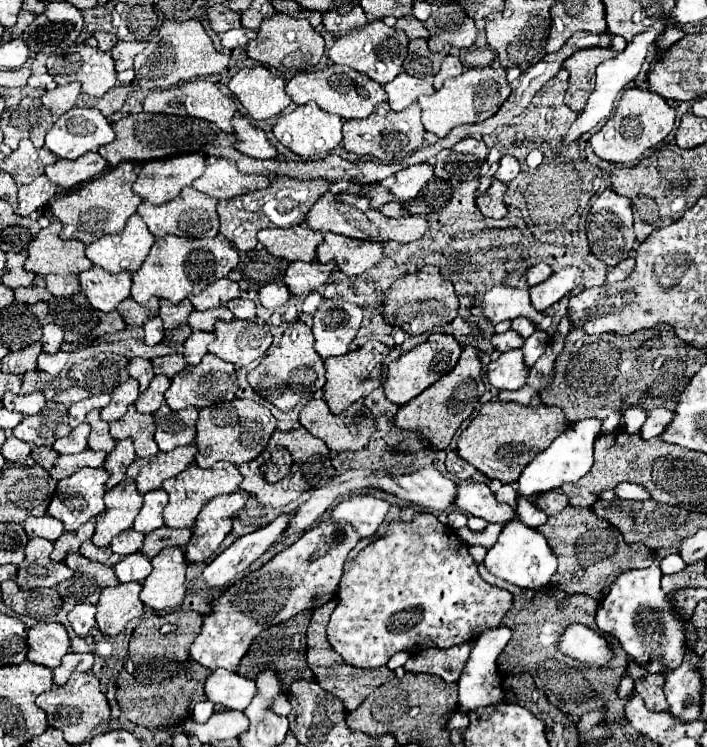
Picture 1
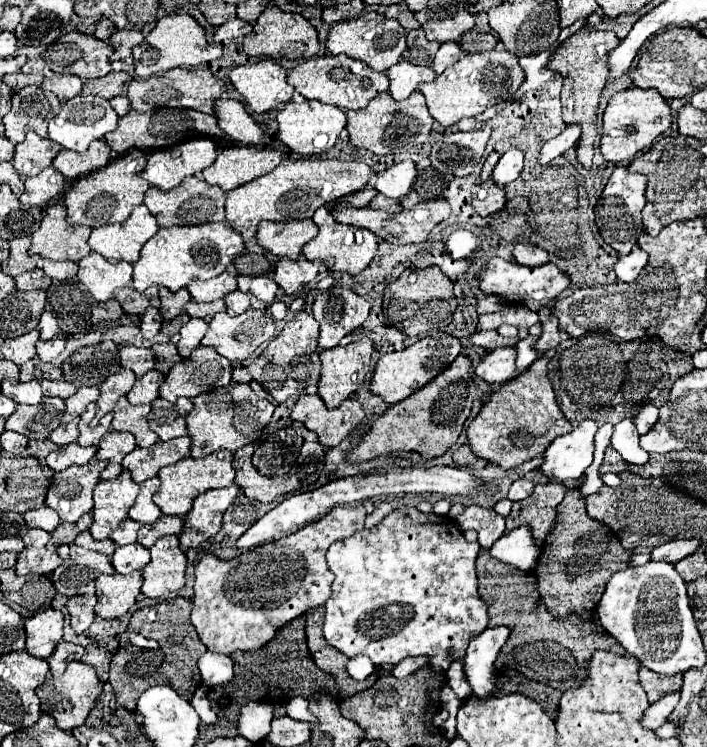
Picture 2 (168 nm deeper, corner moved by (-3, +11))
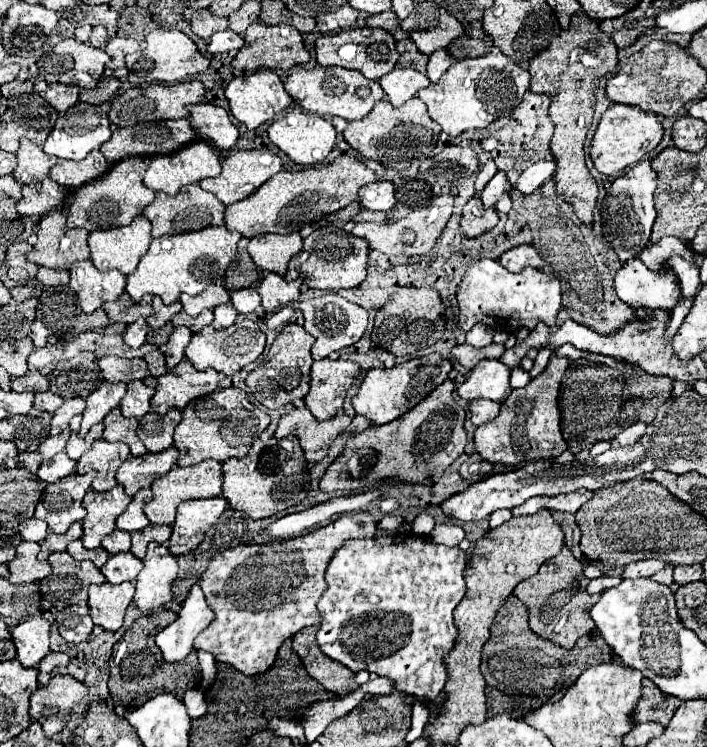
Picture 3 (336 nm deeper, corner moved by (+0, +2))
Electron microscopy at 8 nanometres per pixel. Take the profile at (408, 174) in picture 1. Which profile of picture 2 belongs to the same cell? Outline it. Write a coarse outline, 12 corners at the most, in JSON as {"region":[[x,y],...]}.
{"region":[[413,161],[389,167],[373,181],[385,197],[401,199],[415,175]]}

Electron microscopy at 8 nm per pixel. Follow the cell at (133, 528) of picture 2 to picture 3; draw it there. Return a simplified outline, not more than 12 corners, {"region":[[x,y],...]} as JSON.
{"region":[[114,530],[102,540],[110,554],[130,552],[130,532]]}

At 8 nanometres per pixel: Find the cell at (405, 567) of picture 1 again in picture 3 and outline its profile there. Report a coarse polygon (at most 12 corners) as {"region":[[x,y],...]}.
{"region":[[344,542],[320,650],[438,698],[468,554]]}

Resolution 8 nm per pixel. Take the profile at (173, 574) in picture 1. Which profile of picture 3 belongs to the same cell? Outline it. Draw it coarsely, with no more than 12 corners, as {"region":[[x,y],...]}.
{"region":[[148,544],[136,576],[134,604],[152,612],[174,598],[178,562]]}

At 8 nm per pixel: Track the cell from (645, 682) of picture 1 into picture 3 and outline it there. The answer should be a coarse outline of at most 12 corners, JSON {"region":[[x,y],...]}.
{"region":[[646,682],[636,722],[668,726],[680,698]]}

